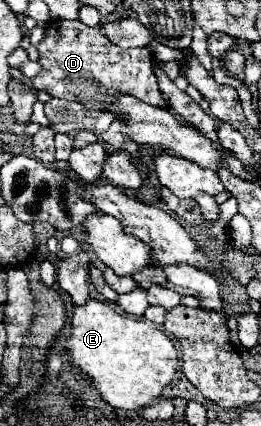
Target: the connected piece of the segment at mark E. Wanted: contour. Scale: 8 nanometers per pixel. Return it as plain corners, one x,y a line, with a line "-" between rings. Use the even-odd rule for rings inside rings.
87,299
85,305
73,307
71,337
65,343
69,361
91,381
99,397
115,409
141,409
159,397
179,367
179,353
165,335
145,319
119,315
111,305

